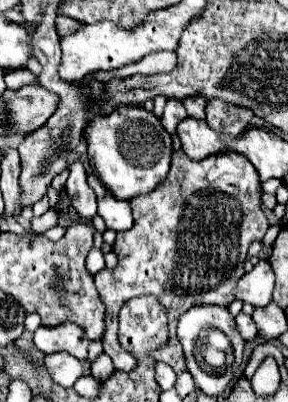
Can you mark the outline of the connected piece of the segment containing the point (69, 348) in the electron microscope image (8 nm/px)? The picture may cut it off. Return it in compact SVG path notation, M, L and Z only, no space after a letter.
M60 323L56 327L40 327L34 333L34 345L42 353L66 351L80 361L84 361L88 357L88 343L90 341L86 339L84 329L80 329L76 323Z

